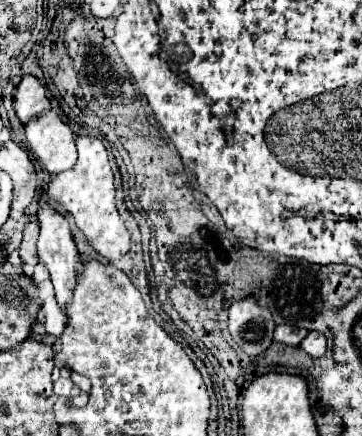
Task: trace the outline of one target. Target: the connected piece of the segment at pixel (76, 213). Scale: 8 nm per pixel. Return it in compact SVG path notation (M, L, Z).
M79 137L77 139L79 159L73 169L51 175L47 185L49 199L59 203L69 215L73 215L77 227L85 235L87 243L107 261L117 261L125 253L129 253L129 233L117 213L115 207L115 187L113 187L113 171L109 167L109 157L105 145L95 137Z

